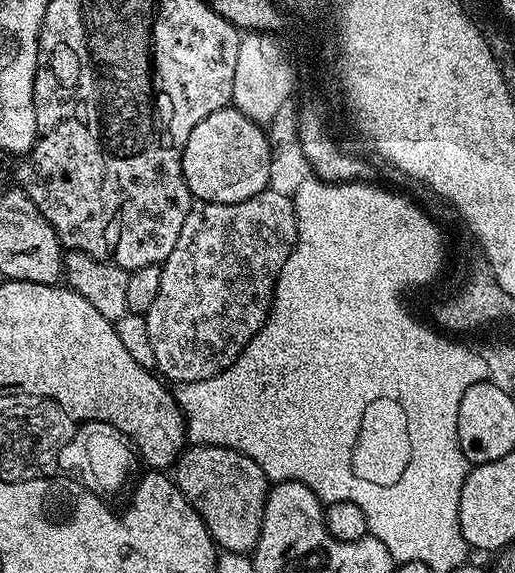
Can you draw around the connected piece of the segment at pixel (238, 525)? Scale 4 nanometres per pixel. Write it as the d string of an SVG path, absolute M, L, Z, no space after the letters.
M190 444L177 459L175 480L179 491L189 500L191 507L203 519L207 531L213 537L213 544L226 553L252 554L259 543L263 527L263 511L269 498L271 482L255 459L247 459L234 449L225 449L222 445Z

